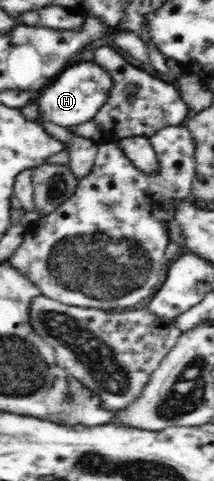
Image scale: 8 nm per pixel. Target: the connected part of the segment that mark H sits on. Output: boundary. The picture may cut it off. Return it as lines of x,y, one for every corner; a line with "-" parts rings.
95,61
68,65
58,74
56,81
48,85
40,95
38,99
40,115
54,126
72,127
86,123
96,115
102,103
108,99
110,87
113,87
110,74

